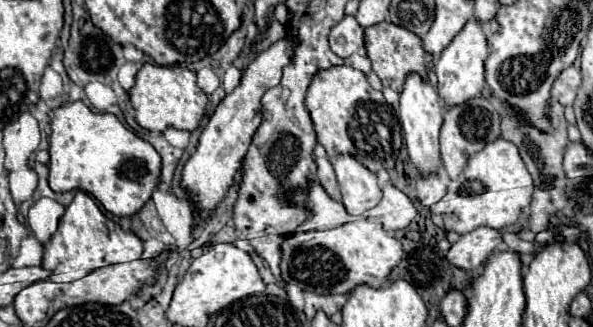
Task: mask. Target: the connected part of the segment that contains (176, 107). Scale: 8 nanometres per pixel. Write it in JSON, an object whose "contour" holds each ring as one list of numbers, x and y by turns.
{"contour":[[145,63,139,69,135,85,129,91,129,101,135,109,137,123,149,131,161,133,169,127,181,131,195,131,209,103,205,91,197,85,197,75,193,71,181,67,161,67,153,63]]}

